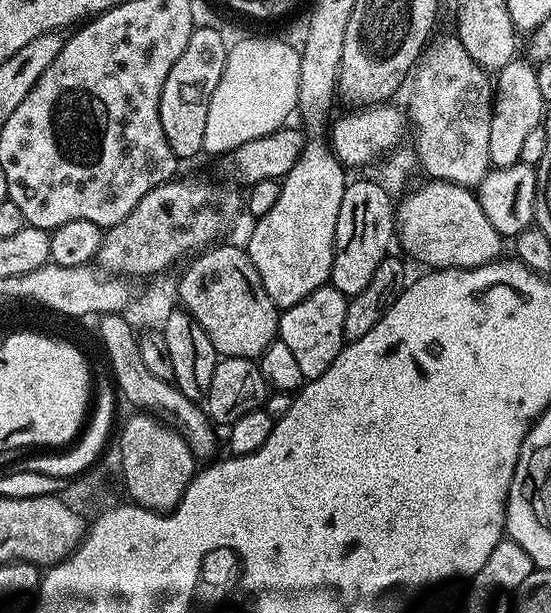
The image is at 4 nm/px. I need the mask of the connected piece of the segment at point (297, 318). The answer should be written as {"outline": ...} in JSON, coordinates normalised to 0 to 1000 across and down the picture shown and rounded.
{"outline":[[[590,465],[575,470],[532,501],[517,501],[506,509],[506,558],[517,560],[526,576],[534,576],[554,620],[584,615],[584,608],[599,602],[606,582],[613,582],[613,576],[624,568],[630,502],[632,488],[626,481],[612,468]]]}

